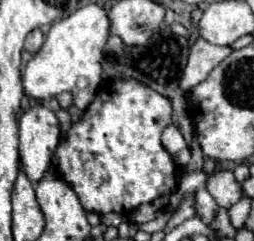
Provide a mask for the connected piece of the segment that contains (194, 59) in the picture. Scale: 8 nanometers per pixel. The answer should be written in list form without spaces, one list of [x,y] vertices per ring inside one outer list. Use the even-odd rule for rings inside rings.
[[[198,37],[194,41],[194,45],[190,47],[190,57],[188,57],[188,65],[186,65],[182,79],[180,79],[180,87],[184,91],[188,91],[194,85],[198,85],[198,81],[204,81],[208,77],[208,73],[220,61],[224,61],[230,53],[232,53],[230,47],[218,47],[218,45],[208,43],[206,39]]]

